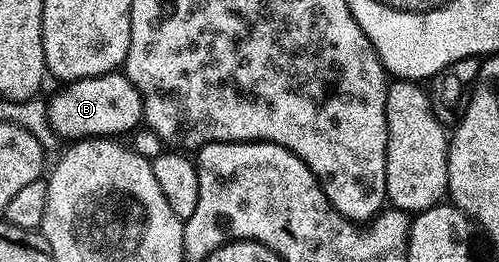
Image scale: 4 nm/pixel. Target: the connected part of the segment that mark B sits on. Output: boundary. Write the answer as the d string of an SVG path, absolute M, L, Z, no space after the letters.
M124 72L100 74L94 78L79 78L60 87L62 90L48 99L49 119L53 129L65 140L128 135L142 125L144 106L141 93Z

